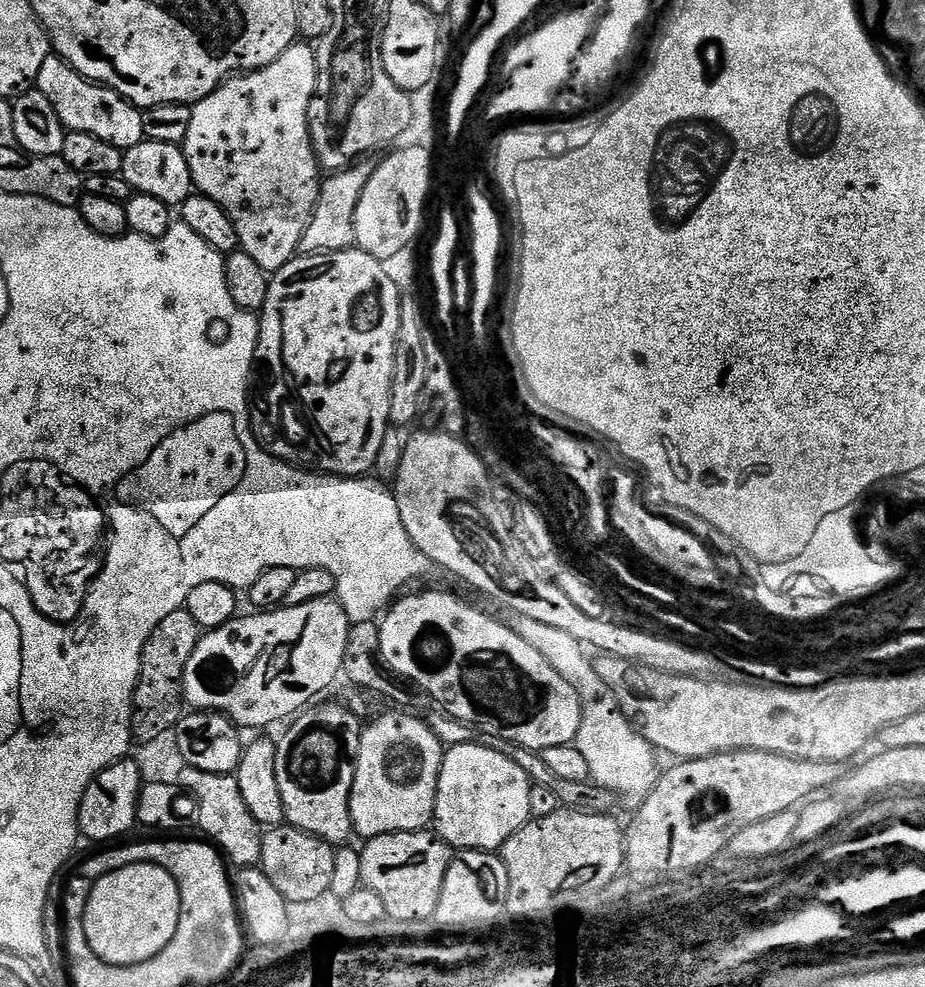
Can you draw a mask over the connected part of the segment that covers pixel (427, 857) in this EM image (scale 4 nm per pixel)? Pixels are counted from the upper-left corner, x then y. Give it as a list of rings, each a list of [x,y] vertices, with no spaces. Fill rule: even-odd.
[[[428,830],[391,832],[371,837],[365,844],[368,845],[360,848],[362,884],[382,898],[388,911],[387,919],[401,920],[404,924],[411,920],[431,921],[436,914],[442,882],[454,855],[453,849],[439,835]]]

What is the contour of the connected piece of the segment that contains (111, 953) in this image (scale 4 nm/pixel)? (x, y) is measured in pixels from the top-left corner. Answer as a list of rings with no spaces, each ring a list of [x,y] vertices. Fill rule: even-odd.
[[[154,863],[128,865],[95,881],[86,902],[84,929],[90,950],[104,964],[129,968],[153,960],[174,938],[180,917],[176,880]]]

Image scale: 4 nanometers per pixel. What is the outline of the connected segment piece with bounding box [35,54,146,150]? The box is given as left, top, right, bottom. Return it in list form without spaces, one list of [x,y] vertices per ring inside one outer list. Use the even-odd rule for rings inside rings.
[[[49,54],[46,62],[42,62],[42,70],[38,70],[35,87],[46,98],[50,98],[50,106],[54,106],[58,118],[68,132],[94,134],[94,138],[102,138],[102,142],[110,142],[122,150],[138,146],[145,140],[144,114],[135,104],[128,103],[112,88],[105,88],[94,80],[86,79],[55,54]]]

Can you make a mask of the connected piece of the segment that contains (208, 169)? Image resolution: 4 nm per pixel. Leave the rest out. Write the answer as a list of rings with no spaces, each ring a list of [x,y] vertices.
[[[308,42],[291,44],[270,66],[256,72],[233,75],[192,108],[190,130],[183,142],[184,157],[190,166],[192,183],[201,196],[209,196],[234,222],[240,248],[262,270],[274,274],[286,267],[300,252],[302,234],[320,197],[322,169],[312,149],[308,129],[310,102],[316,94],[316,53]]]

